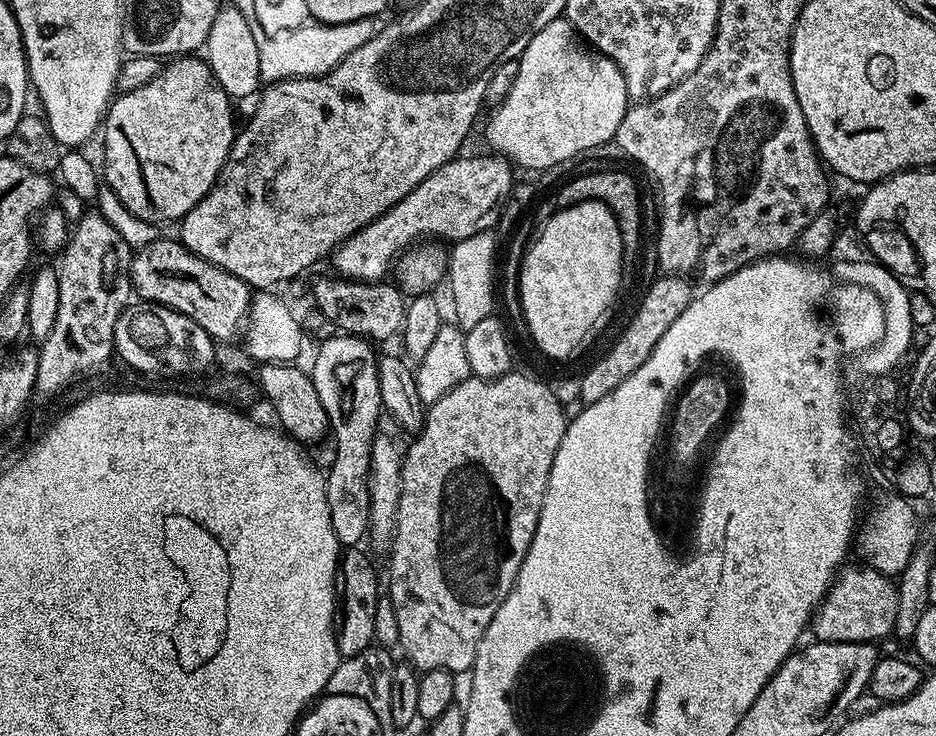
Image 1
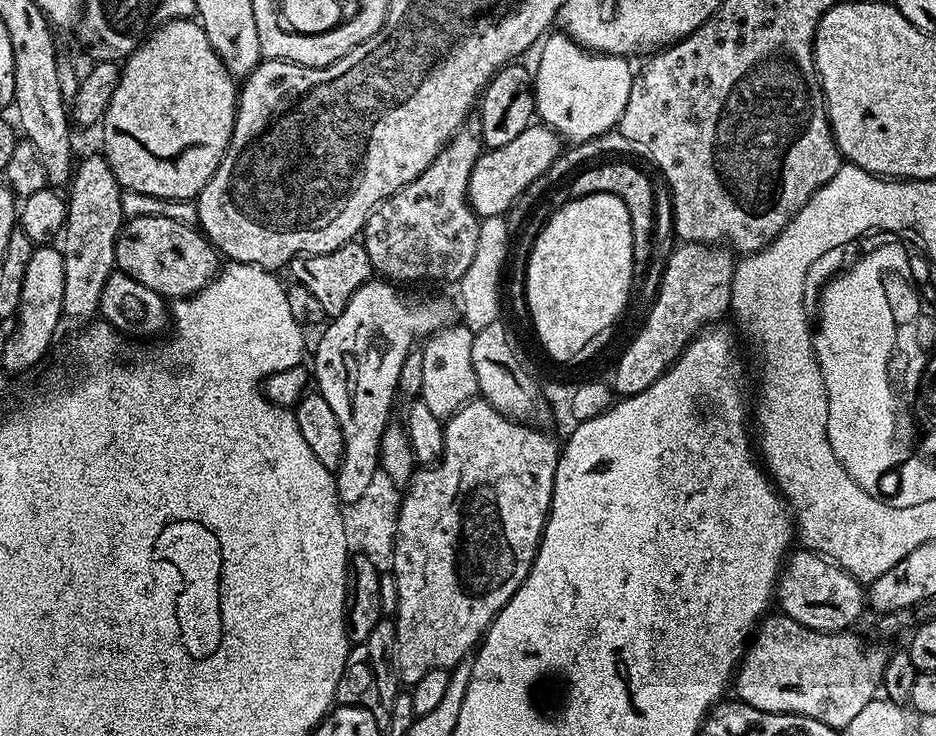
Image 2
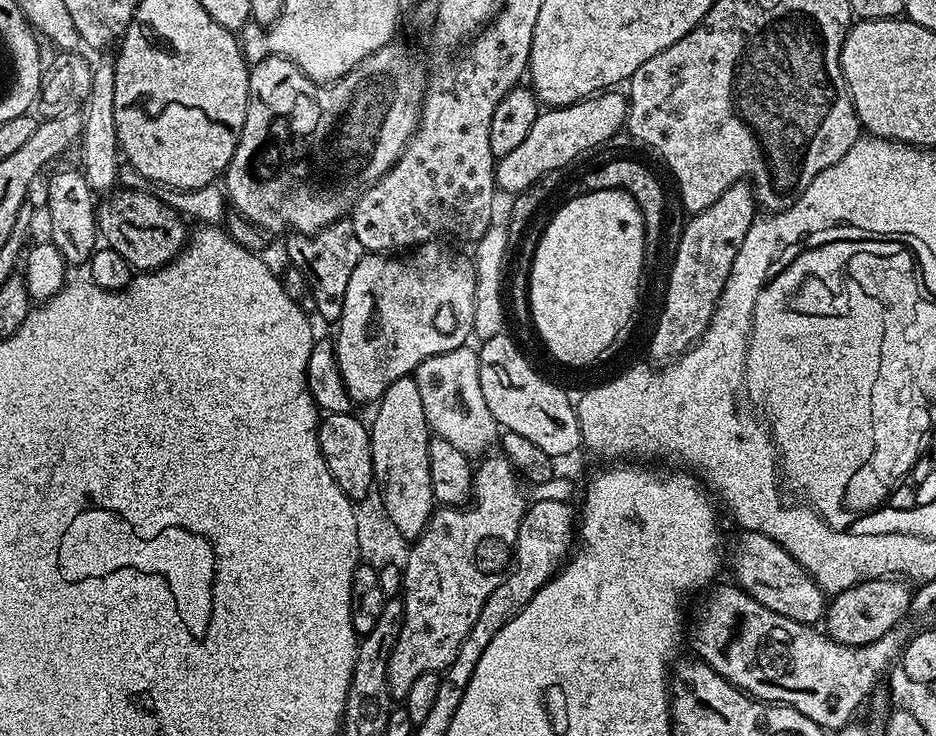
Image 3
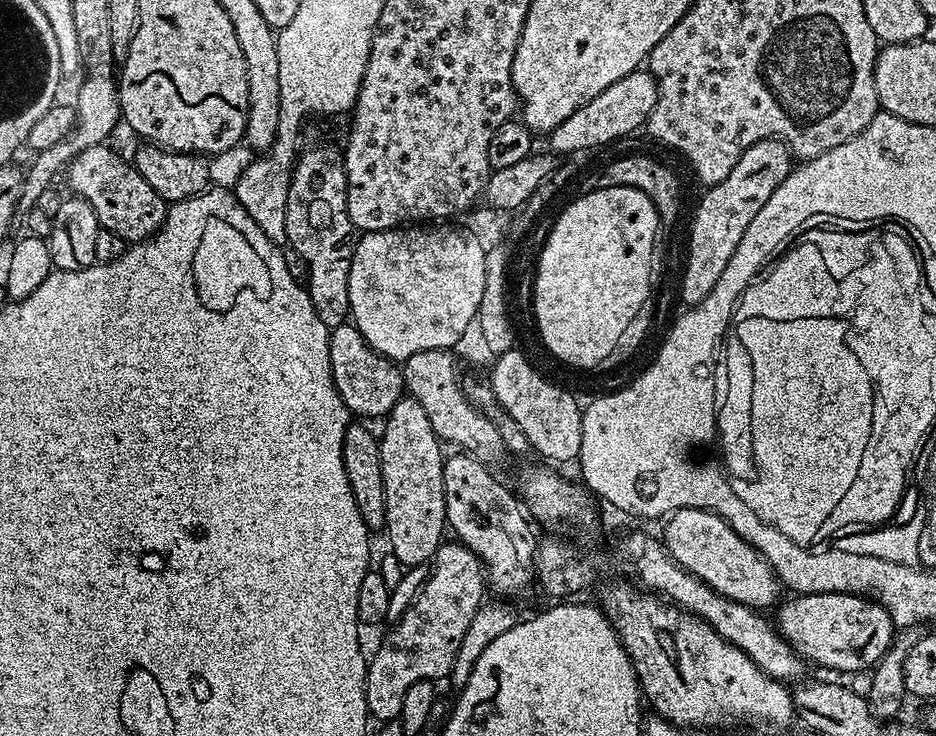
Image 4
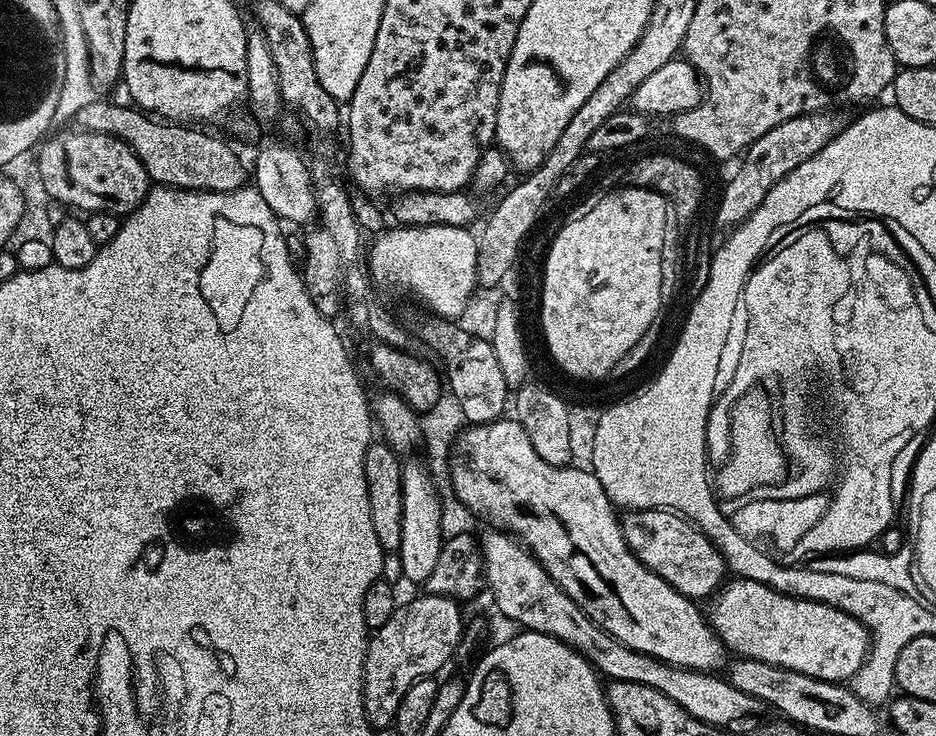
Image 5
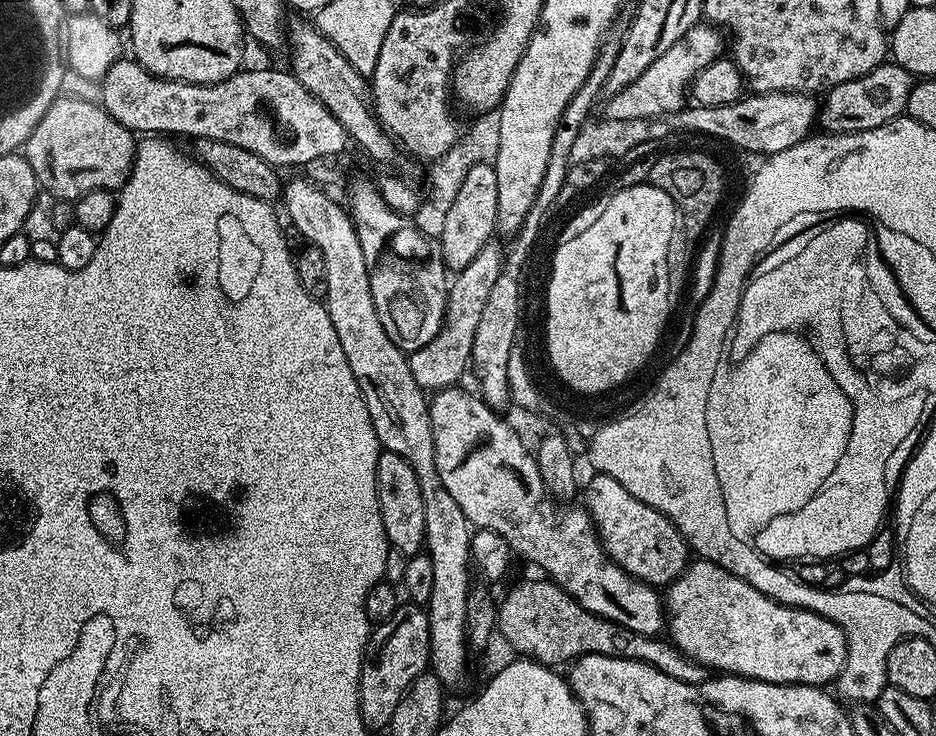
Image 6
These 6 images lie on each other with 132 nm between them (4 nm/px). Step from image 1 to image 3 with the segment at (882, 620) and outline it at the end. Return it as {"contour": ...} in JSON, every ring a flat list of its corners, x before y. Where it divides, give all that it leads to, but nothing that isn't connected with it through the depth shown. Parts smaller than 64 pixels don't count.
{"contour":[[737,531,736,541,732,544,732,576,739,587,750,594,762,606,774,610,774,614,782,614,786,618,794,618,794,622,819,625,826,615,826,593,814,582,814,578,774,538,766,538,766,534]]}

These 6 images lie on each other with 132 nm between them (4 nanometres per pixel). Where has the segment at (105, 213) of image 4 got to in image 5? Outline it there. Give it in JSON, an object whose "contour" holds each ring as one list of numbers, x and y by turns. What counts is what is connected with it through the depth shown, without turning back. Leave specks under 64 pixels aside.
{"contour":[[60,130,57,136,49,135,39,145,40,179,38,180,43,191,51,196,51,199,60,200,66,204,69,209,81,208,81,213,84,214,115,212,117,216,123,218,138,208,148,196,150,179,134,150,118,137,109,136,106,133,83,130,64,131,68,130]]}

